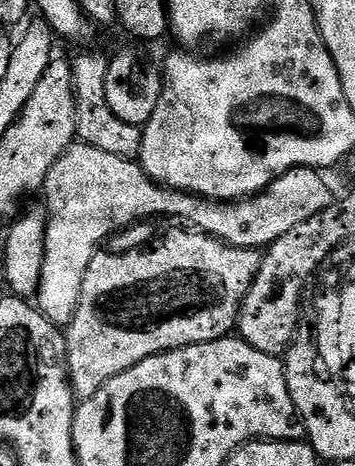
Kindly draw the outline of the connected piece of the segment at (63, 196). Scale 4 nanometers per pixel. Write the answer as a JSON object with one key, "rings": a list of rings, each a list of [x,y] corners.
{"rings":[[[72,144],[67,152],[53,163],[47,176],[45,194],[47,193],[47,227],[45,239],[45,255],[41,267],[41,283],[37,294],[37,308],[45,315],[47,321],[65,327],[73,319],[79,306],[81,283],[85,279],[85,271],[93,260],[99,245],[110,233],[131,225],[134,221],[143,221],[146,217],[184,217],[192,230],[205,233],[209,237],[218,237],[220,241],[236,249],[262,250],[271,245],[281,235],[293,231],[297,223],[305,223],[305,219],[313,219],[323,209],[328,209],[333,200],[331,185],[318,169],[290,169],[281,175],[268,189],[234,203],[220,203],[198,195],[164,187],[158,181],[152,181],[143,166],[135,161],[126,161],[124,157],[109,155],[109,151],[101,151],[92,145]]]}

